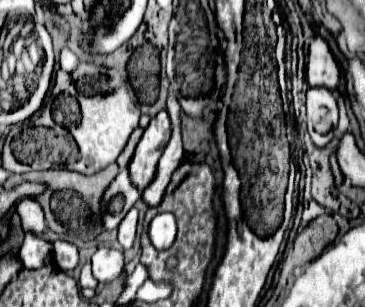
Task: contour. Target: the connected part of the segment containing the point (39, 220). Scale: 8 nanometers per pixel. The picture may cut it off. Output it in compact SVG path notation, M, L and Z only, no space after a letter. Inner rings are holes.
M24 198L18 202L16 206L20 218L22 218L22 228L24 230L32 230L34 234L42 234L46 230L46 220L44 220L44 212L42 206L38 204L38 200L34 198Z

